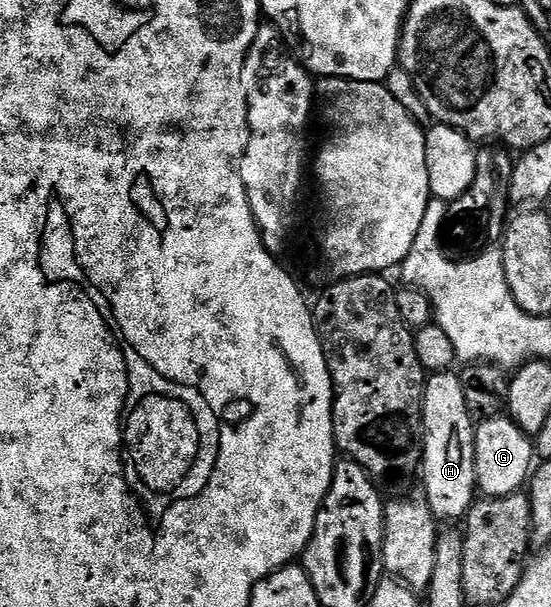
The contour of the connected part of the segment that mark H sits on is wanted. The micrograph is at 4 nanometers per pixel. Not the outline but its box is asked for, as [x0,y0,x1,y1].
[419,370,478,524]

